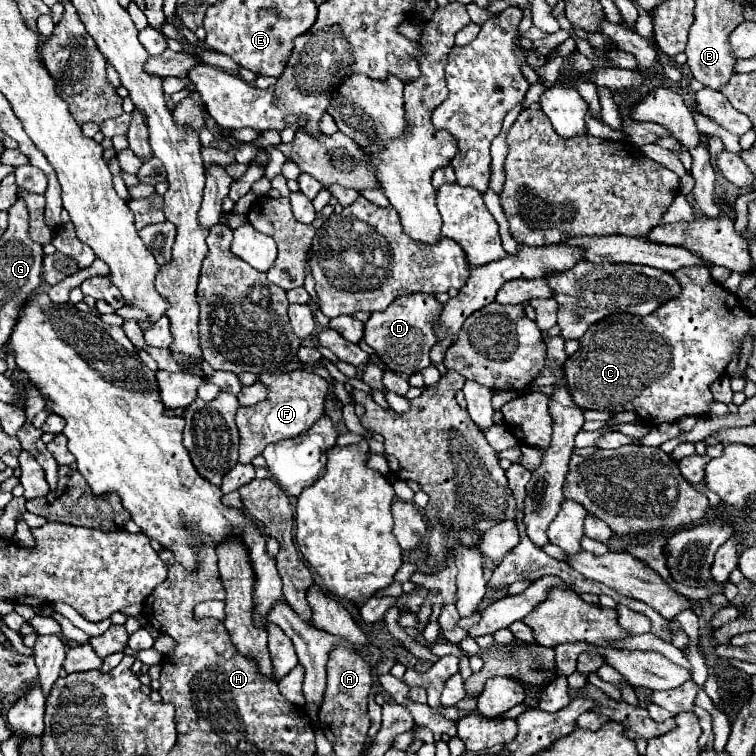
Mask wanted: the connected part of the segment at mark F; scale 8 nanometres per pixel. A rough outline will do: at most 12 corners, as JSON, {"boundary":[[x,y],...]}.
{"boundary":[[310,371],[262,375],[270,395],[238,407],[240,463],[308,431],[328,381]]}

